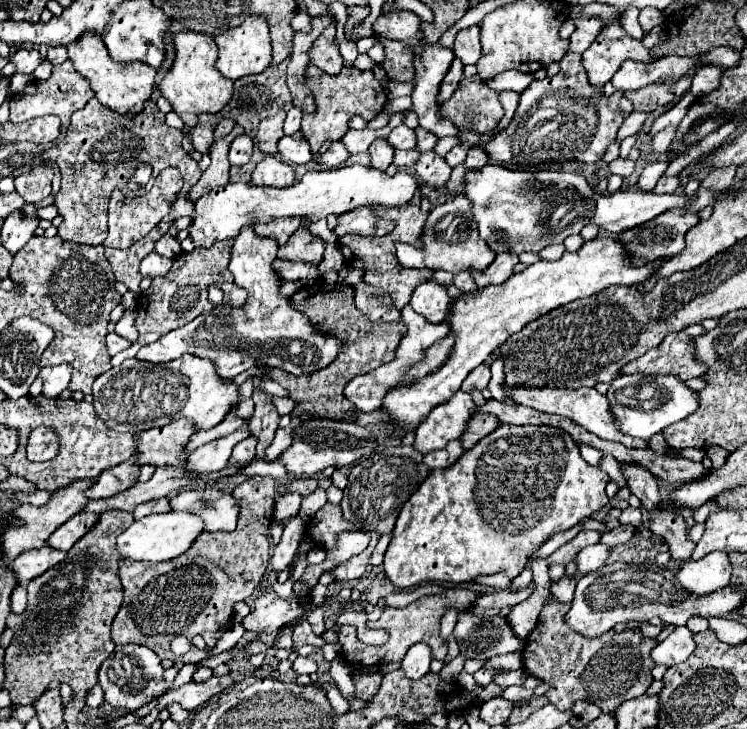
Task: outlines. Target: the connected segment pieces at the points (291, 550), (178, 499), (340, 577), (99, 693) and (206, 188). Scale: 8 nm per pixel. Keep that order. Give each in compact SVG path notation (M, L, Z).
M293 517L287 521L285 529L283 529L283 535L281 535L281 541L277 543L275 547L275 553L271 557L271 567L273 571L283 571L287 565L291 565L295 553L297 553L297 547L305 535L305 521L301 517Z
M189 489L181 491L171 499L175 511L191 511L203 517L207 531L233 531L237 527L239 503L233 493L221 489Z
M376 531L371 532L371 541L361 553L361 555L357 555L357 557L353 557L353 559L349 559L347 563L343 563L343 565L339 565L339 567L335 567L331 573L337 577L337 581L351 581L351 579L359 579L363 573L365 573L365 567L367 567L367 563L370 561L371 554L380 539L380 534Z
M97 683L97 685L89 691L89 695L87 695L87 707L99 707L103 701L105 701L103 689L101 689L101 685Z
M235 125L235 129L225 137L225 139L219 139L213 143L211 147L211 165L207 167L207 171L203 171L201 179L189 189L187 193L187 199L189 201L197 201L201 195L209 193L213 187L219 187L219 185L227 185L229 183L229 159L227 159L227 153L229 153L229 145L231 141L243 133L243 127Z

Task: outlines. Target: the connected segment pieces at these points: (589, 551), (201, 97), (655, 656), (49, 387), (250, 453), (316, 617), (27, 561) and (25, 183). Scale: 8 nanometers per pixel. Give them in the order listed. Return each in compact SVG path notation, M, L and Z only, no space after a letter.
M597 543L597 545L585 547L585 549L577 555L577 569L579 569L581 573L595 571L595 569L599 569L599 567L605 565L609 553L611 553L611 549L605 547L603 543Z
M175 33L173 37L175 49L177 49L177 59L171 67L171 71L165 75L161 81L159 89L163 97L167 97L173 105L173 111L183 119L187 127L197 125L197 115L201 113L219 113L233 95L233 81L225 79L217 69L217 45L211 37L201 35L201 33Z
M675 627L675 631L651 651L651 659L655 663L671 667L685 661L693 651L695 651L693 633L687 627Z
M69 365L43 367L39 377L43 379L43 395L45 397L59 397L59 393L67 388L69 381L71 381L71 367Z
M247 437L245 441L241 441L231 455L231 463L249 463L255 457L255 445L257 445L257 437Z
M317 607L313 610L313 613L309 615L309 623L313 625L313 631L317 633L317 635L321 635L323 633L323 629L325 629L325 617L323 616L324 610L320 607Z
M41 547L41 549L31 549L21 553L13 563L13 571L17 573L19 581L31 581L37 575L45 573L49 567L55 567L65 559L65 551L57 551L53 547Z
M37 165L15 177L15 191L21 193L27 203L37 203L51 195L51 179L53 169L47 165Z

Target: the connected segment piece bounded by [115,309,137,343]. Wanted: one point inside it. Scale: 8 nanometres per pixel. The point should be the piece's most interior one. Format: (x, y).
(125, 326)

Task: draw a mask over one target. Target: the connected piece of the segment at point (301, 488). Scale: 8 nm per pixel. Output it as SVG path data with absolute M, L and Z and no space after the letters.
M297 479L295 483L289 485L289 491L291 491L291 493L297 491L297 493L301 493L303 497L311 495L315 489L317 489L317 481L313 481L313 479Z

